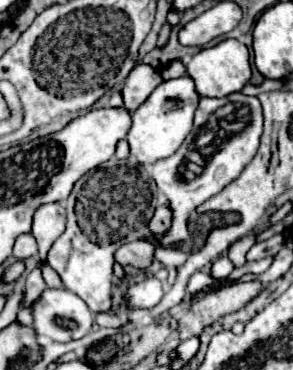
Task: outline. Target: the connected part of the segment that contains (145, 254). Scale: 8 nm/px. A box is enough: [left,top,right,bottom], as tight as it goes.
[116,241,154,269]

